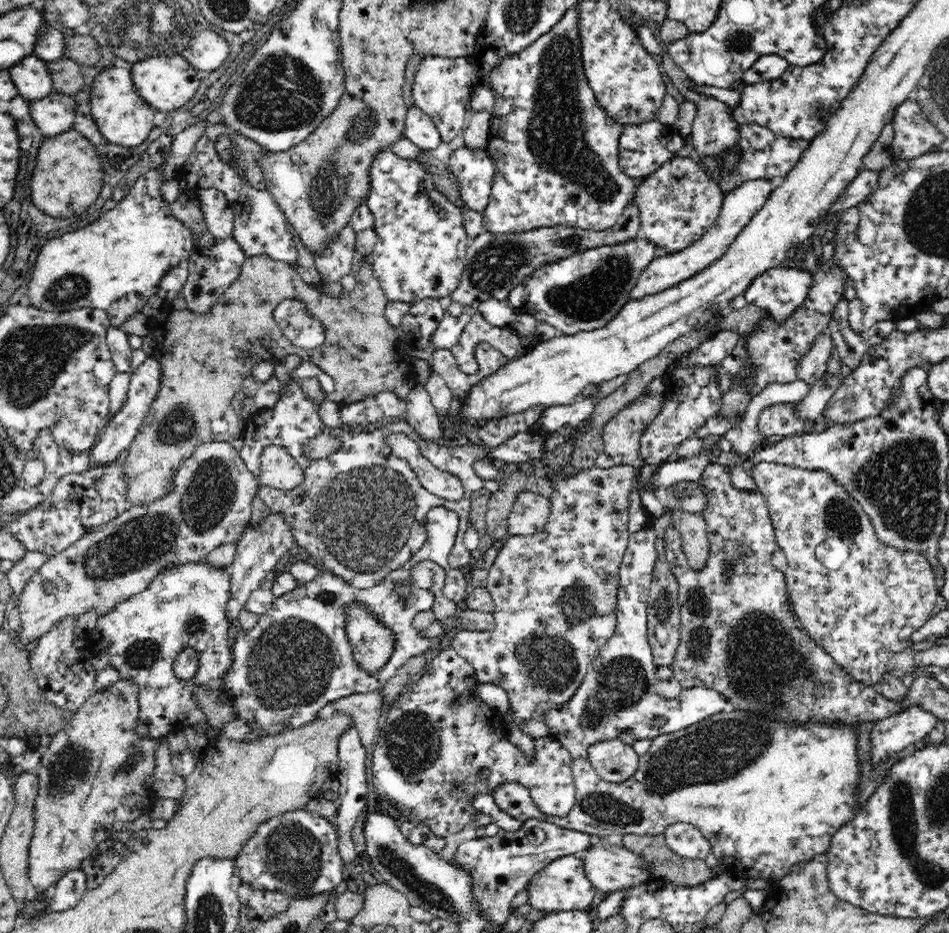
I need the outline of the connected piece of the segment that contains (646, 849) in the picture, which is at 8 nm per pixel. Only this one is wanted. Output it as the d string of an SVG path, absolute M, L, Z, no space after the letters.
M623 834L623 848L641 854L653 866L656 878L672 882L682 887L694 887L706 880L716 877L716 870L726 873L727 867L722 863L715 863L708 867L705 860L685 858L675 854L666 845L662 835L646 836L639 834Z

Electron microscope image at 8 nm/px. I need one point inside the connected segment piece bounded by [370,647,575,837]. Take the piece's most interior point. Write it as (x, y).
(436, 737)

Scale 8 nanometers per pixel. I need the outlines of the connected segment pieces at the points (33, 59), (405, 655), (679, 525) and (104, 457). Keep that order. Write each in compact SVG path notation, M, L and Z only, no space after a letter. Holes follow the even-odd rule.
M35 55L22 57L8 68L8 73L18 87L19 95L29 102L40 100L54 91L45 61Z
M435 507L426 514L426 542L422 548L400 566L389 572L380 584L362 589L351 587L344 579L325 570L310 582L280 597L275 597L270 608L259 616L256 626L238 632L232 646L231 664L223 674L223 683L234 696L234 714L246 718L254 730L264 734L281 734L284 728L306 726L318 718L318 711L328 703L344 699L356 693L368 693L386 686L387 680L400 670L410 658L424 655L434 647L431 639L424 637L414 628L414 617L422 611L430 611L435 594L431 590L413 585L410 570L422 560L439 564L445 571L445 585L441 595L458 602L465 600L467 581L460 569L452 569L448 555L455 545L458 532L458 515L452 510ZM410 584L410 599L401 598L395 591L396 585ZM416 594L422 594L420 608L415 609ZM352 602L365 604L382 624L394 635L394 652L389 661L375 673L366 673L353 656L353 647L346 637L344 610Z
M674 510L671 517L672 526L680 531L682 550L684 551L688 565L692 569L703 569L706 561L709 559L710 548L703 514Z
M155 355L147 357L144 363L132 372L130 390L128 390L128 398L126 398L124 406L120 408L118 414L114 414L114 418L111 418L108 426L100 431L100 440L90 450L90 467L98 465L104 467L105 464L116 463L121 458L121 453L133 443L142 421L148 415L151 403L156 399L158 390L160 390L160 378L162 378L162 367L160 367Z

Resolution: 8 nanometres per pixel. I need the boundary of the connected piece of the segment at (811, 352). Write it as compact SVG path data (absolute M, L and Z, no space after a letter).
M827 333L815 337L804 356L800 356L796 376L809 385L816 383L827 372L830 356L835 356L835 344Z

